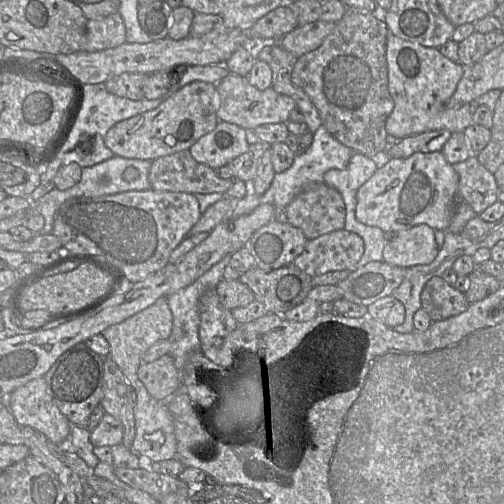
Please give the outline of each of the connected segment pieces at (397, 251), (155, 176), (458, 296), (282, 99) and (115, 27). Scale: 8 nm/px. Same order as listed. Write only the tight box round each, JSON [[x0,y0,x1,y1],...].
[[383,224,438,268],[149,149,234,194],[421,277,466,322],[216,73,297,130],[81,12,126,52]]

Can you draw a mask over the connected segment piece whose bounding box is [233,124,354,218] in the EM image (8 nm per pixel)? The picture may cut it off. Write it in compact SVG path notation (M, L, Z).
M321 124L313 133L313 142L310 148L302 154L295 154L293 164L284 172L276 173L269 189L262 196L258 195L253 186L253 181L246 181L247 193L245 197L237 200L237 205L233 211L233 218L238 218L251 213L262 203L271 204L277 213L285 213L289 203L309 184L323 183L324 174L330 169L345 169L354 151L340 143L332 137Z

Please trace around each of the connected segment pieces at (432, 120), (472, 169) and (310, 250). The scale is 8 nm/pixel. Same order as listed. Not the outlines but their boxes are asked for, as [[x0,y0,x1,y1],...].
[[386,32,473,144],[453,155,498,215],[293,229,363,278]]

